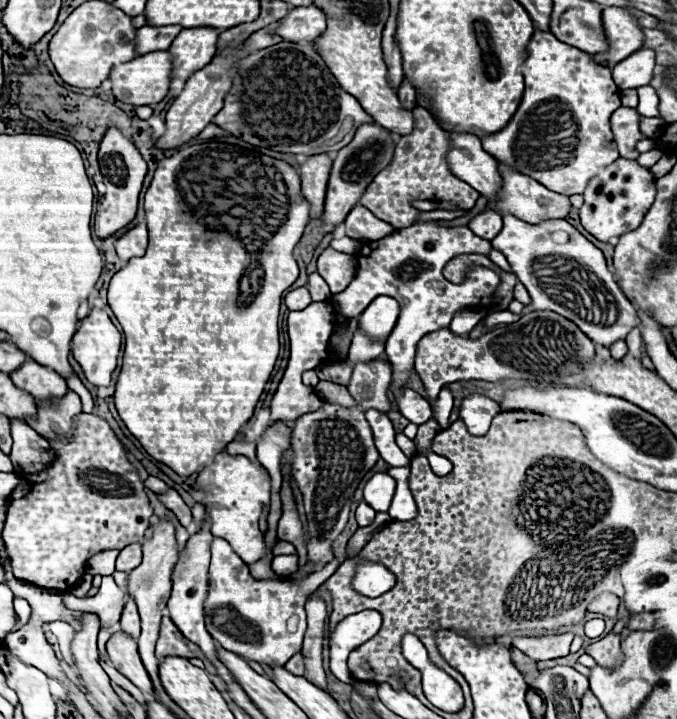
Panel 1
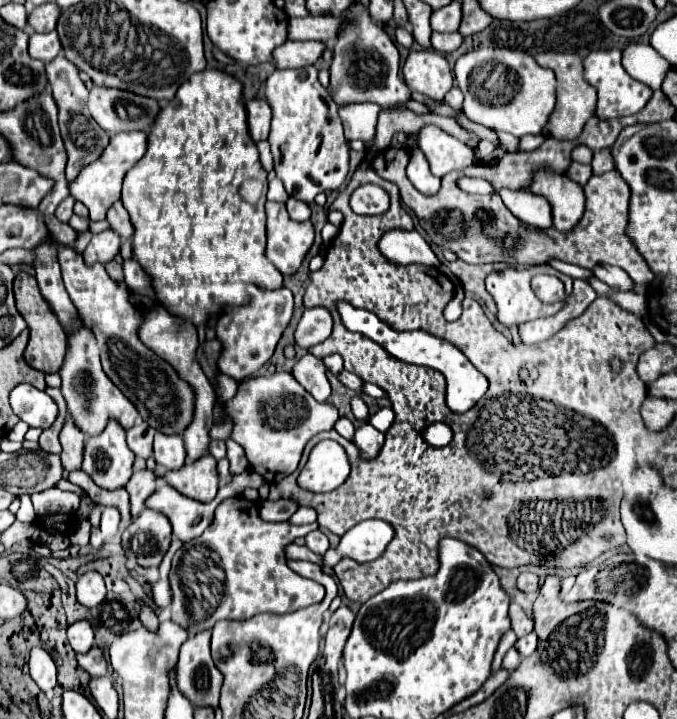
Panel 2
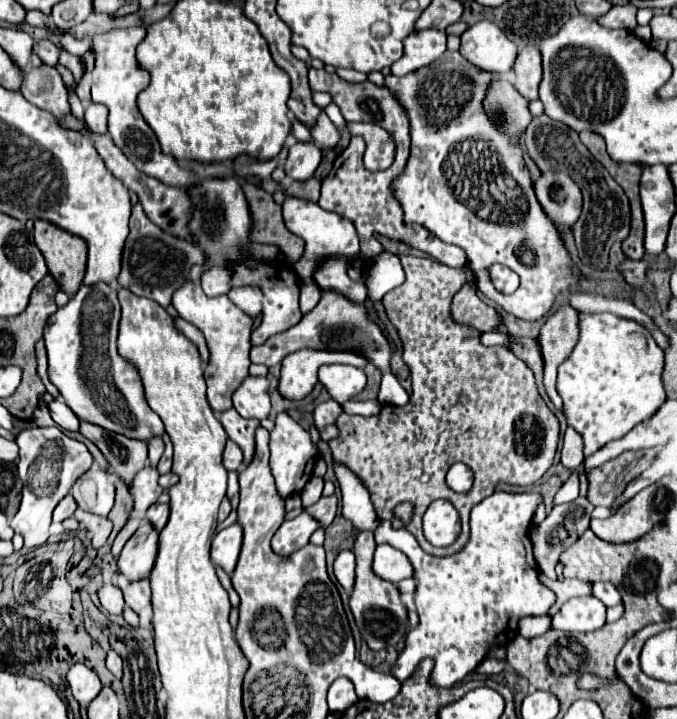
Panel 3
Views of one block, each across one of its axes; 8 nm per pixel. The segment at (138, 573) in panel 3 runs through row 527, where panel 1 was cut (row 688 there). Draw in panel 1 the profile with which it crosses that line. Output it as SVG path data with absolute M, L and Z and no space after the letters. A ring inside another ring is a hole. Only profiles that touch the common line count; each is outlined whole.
M116 632L110 636L110 640L106 642L106 650L108 656L112 660L112 664L132 682L136 684L148 700L154 698L154 688L150 682L148 672L144 670L140 656L138 656L138 648L136 648L136 640L130 638L124 632Z

